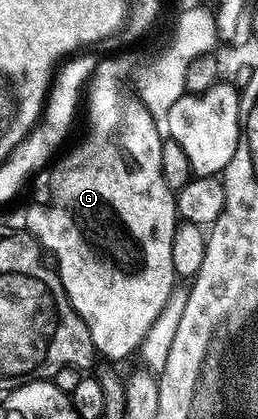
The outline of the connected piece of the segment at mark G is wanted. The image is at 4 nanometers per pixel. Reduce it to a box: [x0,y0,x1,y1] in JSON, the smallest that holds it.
[25,58,177,360]

